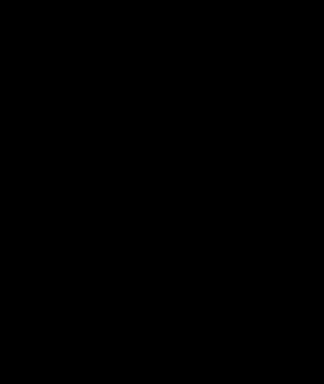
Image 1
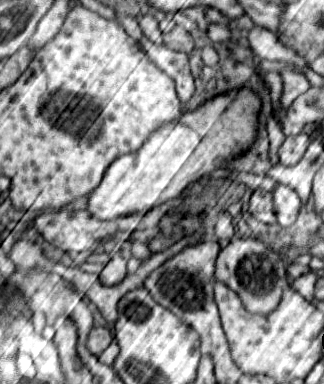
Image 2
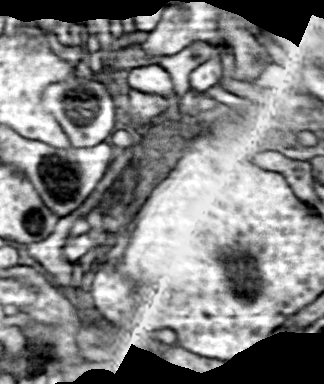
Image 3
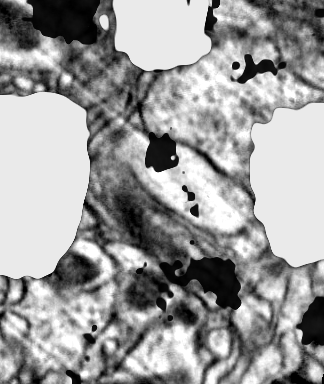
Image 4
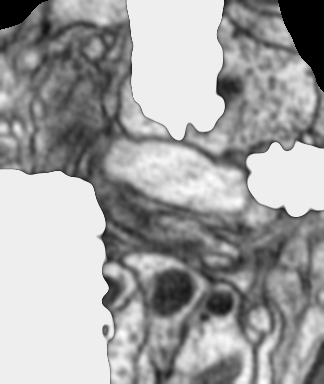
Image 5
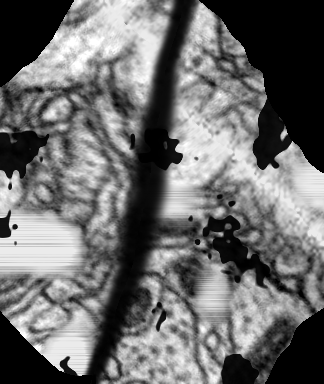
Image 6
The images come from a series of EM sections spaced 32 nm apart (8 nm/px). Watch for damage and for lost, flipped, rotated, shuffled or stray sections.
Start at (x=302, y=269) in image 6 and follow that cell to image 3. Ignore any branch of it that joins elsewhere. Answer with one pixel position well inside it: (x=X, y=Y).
(x=6, y=256)

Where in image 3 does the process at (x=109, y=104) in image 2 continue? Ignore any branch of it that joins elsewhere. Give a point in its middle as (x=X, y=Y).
(x=261, y=255)

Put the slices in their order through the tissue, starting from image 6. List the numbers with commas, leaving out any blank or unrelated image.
6, 4, 5, 3, 2

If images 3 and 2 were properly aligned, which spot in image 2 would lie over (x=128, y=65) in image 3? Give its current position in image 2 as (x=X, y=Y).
(x=298, y=227)

